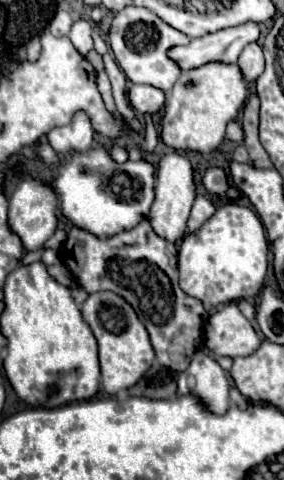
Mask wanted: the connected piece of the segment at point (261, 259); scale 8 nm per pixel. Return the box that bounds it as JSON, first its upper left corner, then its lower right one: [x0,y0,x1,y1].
[179,202,267,306]

